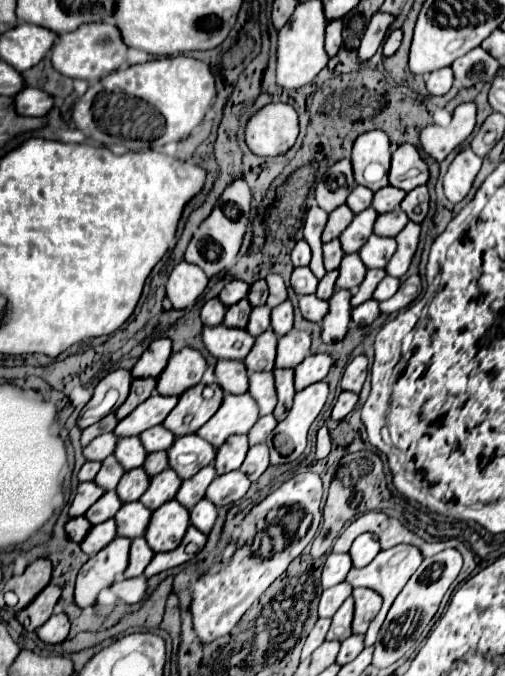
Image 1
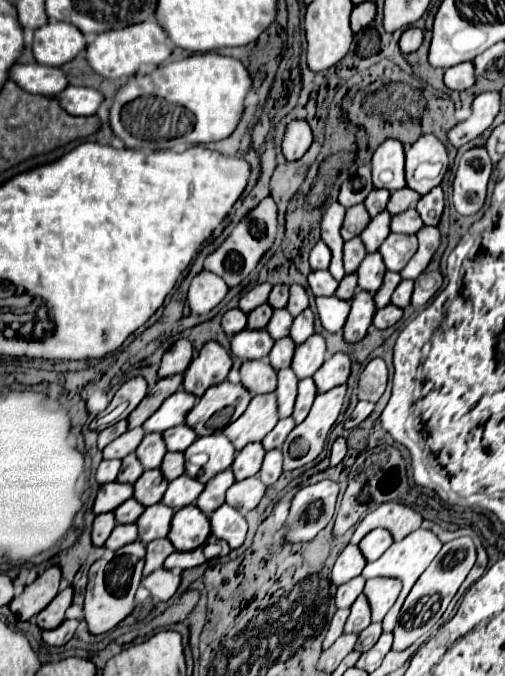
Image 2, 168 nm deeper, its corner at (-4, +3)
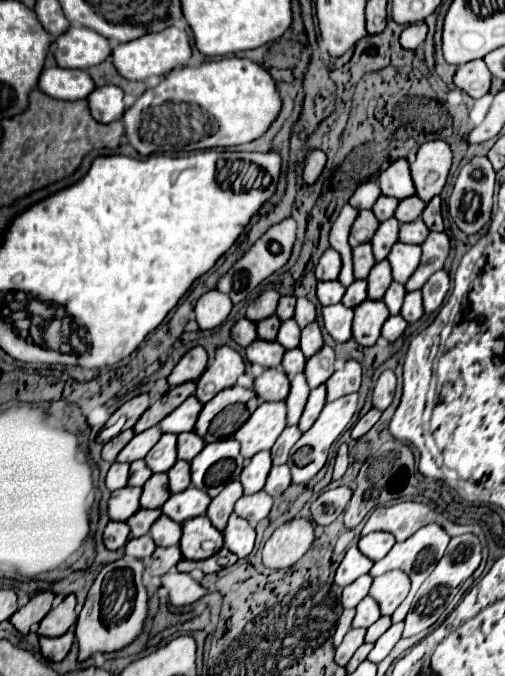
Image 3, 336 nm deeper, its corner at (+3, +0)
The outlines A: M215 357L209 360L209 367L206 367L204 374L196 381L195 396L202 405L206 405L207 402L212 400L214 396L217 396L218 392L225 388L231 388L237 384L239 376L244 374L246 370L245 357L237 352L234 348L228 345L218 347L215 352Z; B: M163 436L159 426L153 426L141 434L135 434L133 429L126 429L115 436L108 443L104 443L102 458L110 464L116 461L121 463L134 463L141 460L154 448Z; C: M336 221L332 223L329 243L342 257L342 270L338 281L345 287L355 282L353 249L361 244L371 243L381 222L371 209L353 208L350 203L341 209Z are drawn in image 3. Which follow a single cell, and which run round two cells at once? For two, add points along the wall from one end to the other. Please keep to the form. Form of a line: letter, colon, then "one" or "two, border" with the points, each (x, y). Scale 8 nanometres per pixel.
A: one
B: two, border (135, 434), (117, 454), (117, 460)
C: two, border (359, 209), (358, 216), (353, 222), (348, 236), (348, 243), (352, 249)

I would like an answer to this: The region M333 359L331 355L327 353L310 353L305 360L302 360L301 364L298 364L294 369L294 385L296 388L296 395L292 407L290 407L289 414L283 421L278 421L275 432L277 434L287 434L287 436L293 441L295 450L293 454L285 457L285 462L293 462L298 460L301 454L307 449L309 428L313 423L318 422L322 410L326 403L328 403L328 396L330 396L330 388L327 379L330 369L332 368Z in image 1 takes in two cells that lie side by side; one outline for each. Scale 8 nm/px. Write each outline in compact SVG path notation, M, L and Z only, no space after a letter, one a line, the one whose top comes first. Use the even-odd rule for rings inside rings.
M310 353L301 364L294 369L294 385L296 391L303 391L310 384L327 379L332 368L333 359L327 353Z
M326 380L310 384L303 391L296 391L289 414L283 421L278 421L275 428L277 434L287 434L295 445L293 454L284 456L285 462L298 460L297 458L307 450L309 428L313 423L318 422L322 410L328 403L328 396L330 396L330 388Z

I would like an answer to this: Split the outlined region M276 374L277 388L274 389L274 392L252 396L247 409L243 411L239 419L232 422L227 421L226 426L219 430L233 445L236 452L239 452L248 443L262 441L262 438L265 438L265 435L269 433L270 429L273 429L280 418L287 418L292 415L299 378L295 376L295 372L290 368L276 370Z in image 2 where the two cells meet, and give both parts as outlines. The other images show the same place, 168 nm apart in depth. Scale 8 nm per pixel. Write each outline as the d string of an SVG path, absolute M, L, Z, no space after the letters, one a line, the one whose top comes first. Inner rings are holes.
M290 368L276 370L277 388L274 389L277 401L278 416L287 418L292 415L294 402L297 397L299 378Z
M275 392L257 394L250 398L239 419L227 421L219 432L239 452L248 443L262 441L279 419Z

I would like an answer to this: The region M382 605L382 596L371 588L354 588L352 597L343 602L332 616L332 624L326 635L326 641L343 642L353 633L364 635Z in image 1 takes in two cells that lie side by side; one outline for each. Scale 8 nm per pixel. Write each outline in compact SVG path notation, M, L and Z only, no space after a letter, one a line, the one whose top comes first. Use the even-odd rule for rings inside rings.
M354 588L352 597L354 599L354 617L352 632L364 635L372 620L375 619L382 605L382 596L371 590L371 588Z
M349 597L332 616L332 624L327 632L326 641L341 643L354 633L352 632L354 610L354 599Z

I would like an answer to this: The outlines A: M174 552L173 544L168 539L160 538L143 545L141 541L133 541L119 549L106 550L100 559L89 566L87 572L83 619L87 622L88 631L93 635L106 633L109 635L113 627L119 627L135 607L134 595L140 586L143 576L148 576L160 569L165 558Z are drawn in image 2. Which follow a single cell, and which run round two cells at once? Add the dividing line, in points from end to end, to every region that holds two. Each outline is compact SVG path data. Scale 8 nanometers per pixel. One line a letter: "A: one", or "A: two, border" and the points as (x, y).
A: two, border (146, 546), (141, 571), (144, 575)

